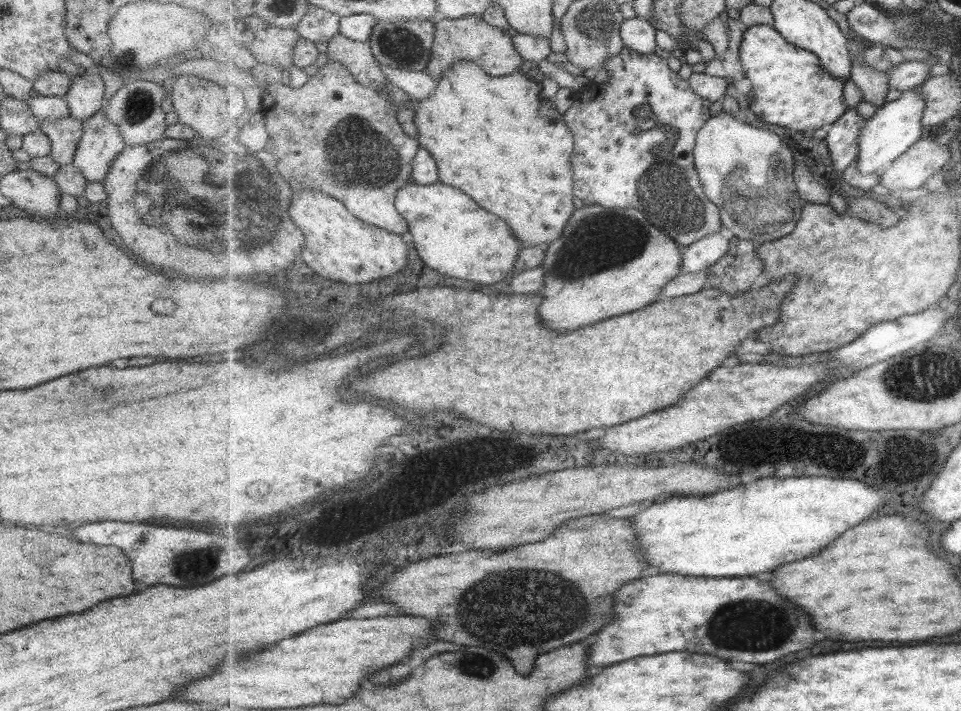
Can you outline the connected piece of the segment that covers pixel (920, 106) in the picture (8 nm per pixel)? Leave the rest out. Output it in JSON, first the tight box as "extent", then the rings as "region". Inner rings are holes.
{"extent":[856,88,927,175],"region":[[[917,88],[905,91],[898,99],[887,102],[879,107],[876,113],[867,119],[865,128],[861,130],[860,154],[856,158],[861,175],[885,174],[900,156],[911,149],[921,138],[927,134],[923,126],[925,103],[922,92]]]}

